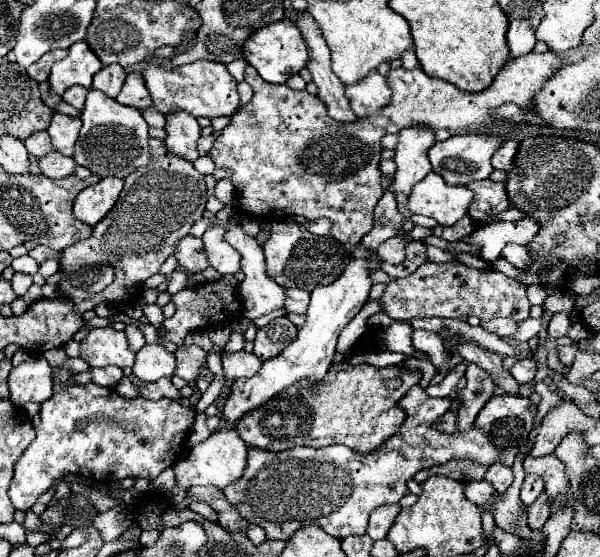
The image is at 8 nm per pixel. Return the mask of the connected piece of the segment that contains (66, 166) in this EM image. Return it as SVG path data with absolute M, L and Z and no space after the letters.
M57 151L47 153L47 157L39 157L37 161L41 167L41 173L51 179L59 179L59 177L67 177L67 175L75 173L75 161Z

